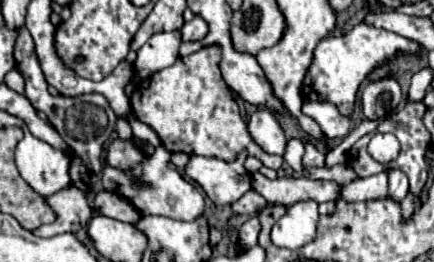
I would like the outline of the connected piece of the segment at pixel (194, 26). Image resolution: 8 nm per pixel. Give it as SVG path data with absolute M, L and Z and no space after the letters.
M194 17L190 23L182 25L180 33L182 33L182 41L200 41L208 33L208 25L204 19Z

